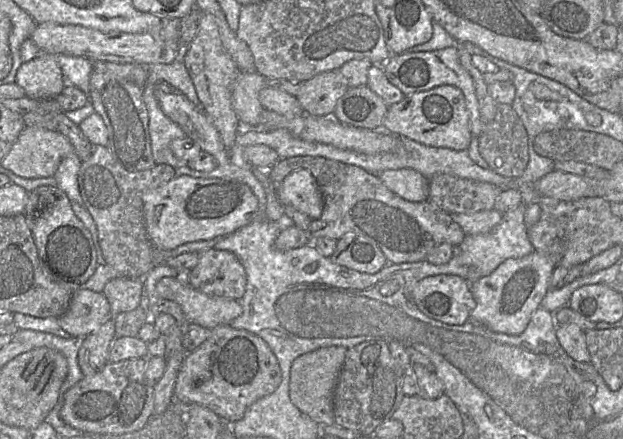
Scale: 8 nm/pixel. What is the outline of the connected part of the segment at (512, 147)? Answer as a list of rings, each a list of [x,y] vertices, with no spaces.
[[[456,43],[459,61],[469,72],[474,81],[475,93],[479,104],[481,118],[481,133],[478,149],[481,157],[488,164],[489,168],[497,174],[508,178],[518,179],[523,174],[529,160],[528,135],[521,120],[509,104],[502,104],[495,101],[488,93],[487,84],[483,74],[474,66],[471,61],[471,54],[460,44]]]

